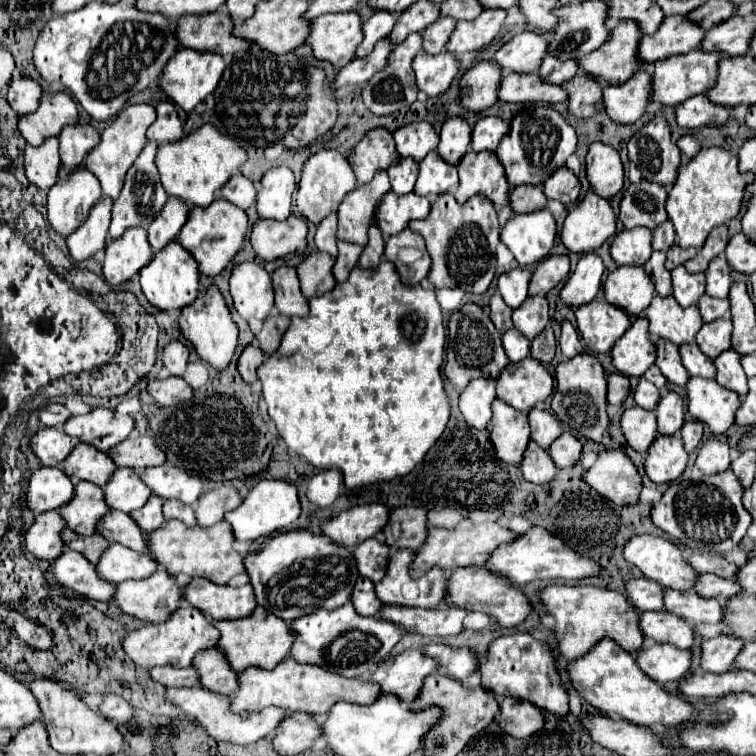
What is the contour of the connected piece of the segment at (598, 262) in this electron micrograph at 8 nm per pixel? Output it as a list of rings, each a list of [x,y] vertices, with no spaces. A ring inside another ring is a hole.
[[[596,253],[584,255],[578,261],[574,273],[566,279],[566,283],[562,287],[562,293],[560,293],[562,301],[566,305],[570,305],[572,309],[578,309],[580,305],[594,301],[594,297],[600,291],[602,273],[604,273],[602,259]]]

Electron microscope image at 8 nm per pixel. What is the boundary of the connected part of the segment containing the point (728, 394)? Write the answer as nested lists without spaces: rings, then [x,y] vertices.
[[[692,377],[686,389],[688,411],[696,421],[706,423],[714,435],[724,433],[734,423],[734,413],[742,403],[738,393],[702,377]]]

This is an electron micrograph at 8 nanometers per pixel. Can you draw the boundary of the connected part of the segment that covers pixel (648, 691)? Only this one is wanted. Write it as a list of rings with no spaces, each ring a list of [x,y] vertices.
[[[602,639],[586,657],[580,657],[566,667],[570,675],[572,687],[598,711],[614,713],[634,725],[650,727],[650,725],[680,725],[690,717],[690,703],[680,699],[678,695],[670,695],[656,681],[646,677],[634,663],[634,657],[624,651],[612,639]]]

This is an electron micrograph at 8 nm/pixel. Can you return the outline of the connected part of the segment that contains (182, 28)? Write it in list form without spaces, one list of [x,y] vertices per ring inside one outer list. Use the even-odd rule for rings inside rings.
[[[226,9],[206,15],[184,15],[178,19],[174,35],[178,35],[180,47],[228,55],[250,47],[248,41],[238,39],[230,33],[232,25],[232,17]]]

